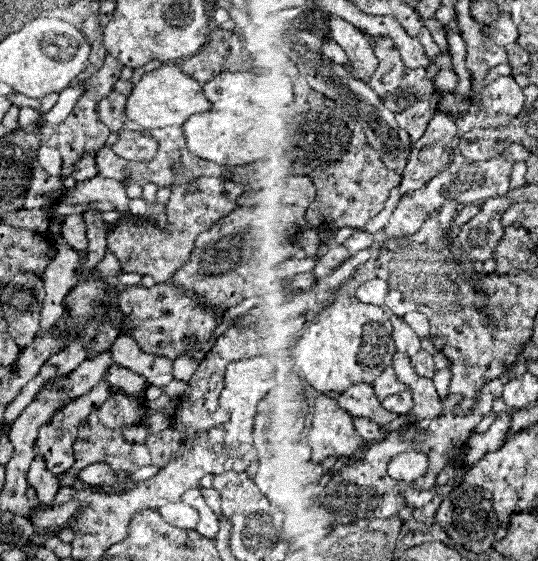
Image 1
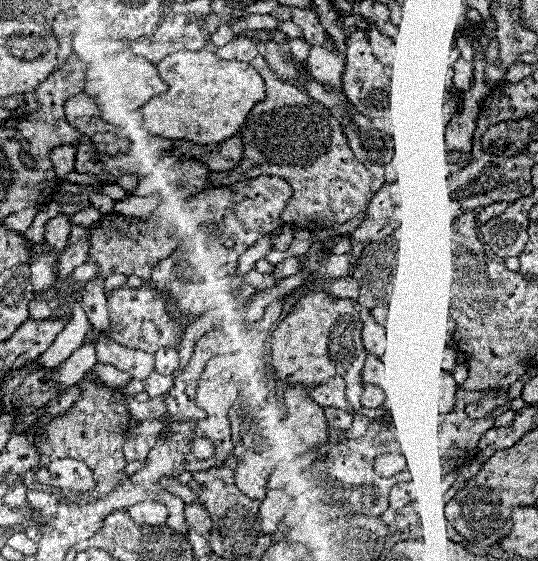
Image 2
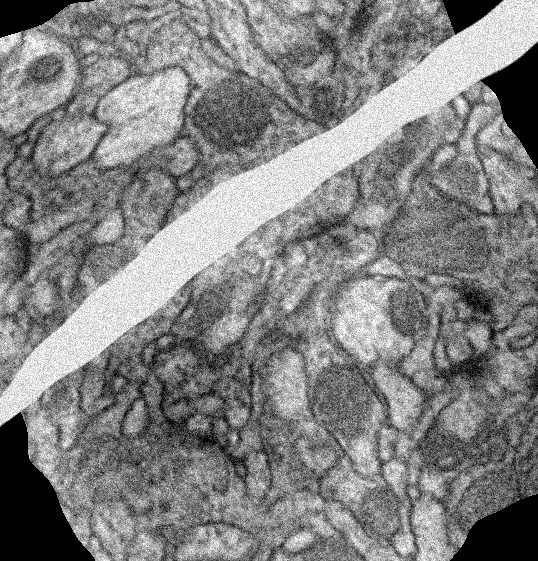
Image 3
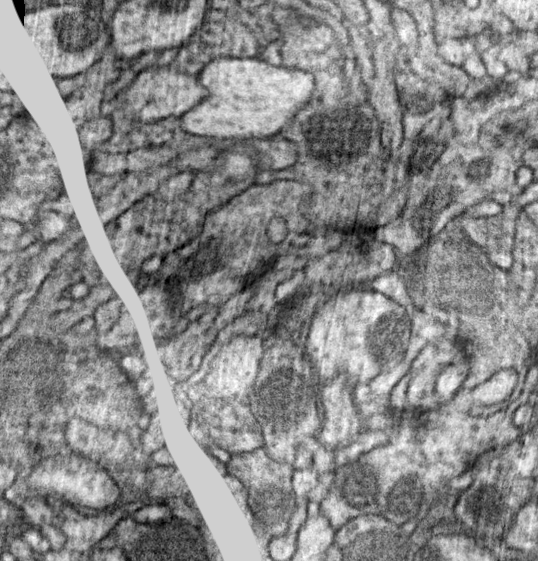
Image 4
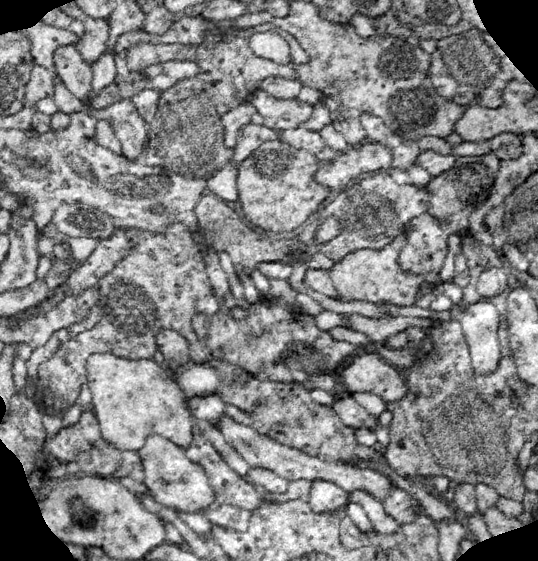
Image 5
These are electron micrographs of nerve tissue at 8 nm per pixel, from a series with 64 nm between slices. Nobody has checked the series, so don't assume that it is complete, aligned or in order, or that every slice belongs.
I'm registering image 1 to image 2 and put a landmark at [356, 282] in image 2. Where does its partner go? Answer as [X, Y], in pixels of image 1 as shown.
[382, 284]

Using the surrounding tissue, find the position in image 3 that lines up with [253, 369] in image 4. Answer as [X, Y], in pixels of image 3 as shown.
[300, 379]

